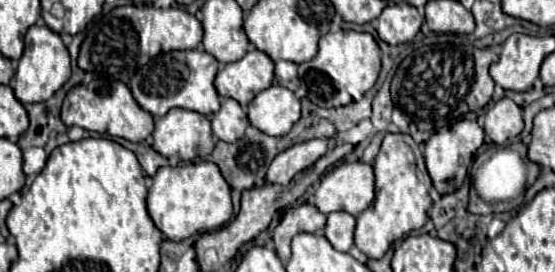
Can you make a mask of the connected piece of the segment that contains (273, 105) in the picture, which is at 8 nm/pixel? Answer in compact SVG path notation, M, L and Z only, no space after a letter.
M282 85L258 93L248 105L250 125L270 137L284 137L300 119L300 101Z

